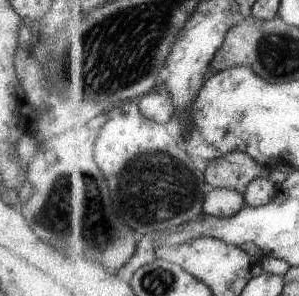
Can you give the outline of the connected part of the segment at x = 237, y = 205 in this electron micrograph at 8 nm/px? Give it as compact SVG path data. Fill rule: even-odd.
M210 188L204 201L204 213L221 218L234 217L246 205L244 195L235 189Z

